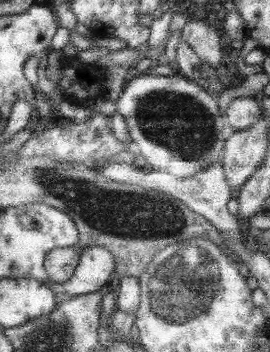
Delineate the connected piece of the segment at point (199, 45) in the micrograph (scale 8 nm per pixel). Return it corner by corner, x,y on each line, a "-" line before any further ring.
191,18
181,29
182,39
187,42
192,50
213,68
217,69
221,64
223,49
219,45
219,33
206,20

